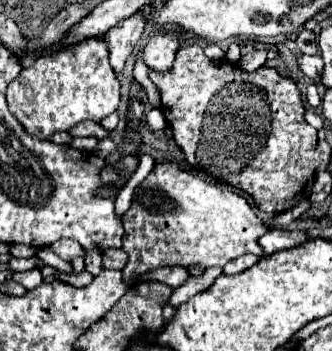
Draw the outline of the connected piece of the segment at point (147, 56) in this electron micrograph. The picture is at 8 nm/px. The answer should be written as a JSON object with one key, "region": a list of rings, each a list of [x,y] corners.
{"region":[[[156,35],[144,47],[142,59],[150,71],[168,73],[174,63],[174,55],[176,55],[178,47],[180,45],[178,45],[176,35]]]}

